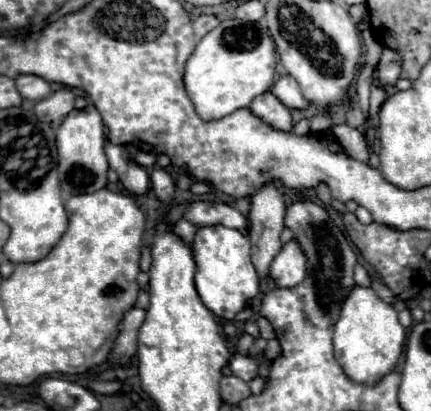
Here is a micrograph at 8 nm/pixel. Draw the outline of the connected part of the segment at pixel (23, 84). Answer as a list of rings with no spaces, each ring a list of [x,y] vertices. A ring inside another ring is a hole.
[[[20,74],[20,76],[16,76],[16,88],[22,94],[22,98],[36,100],[36,102],[50,94],[50,84],[44,78],[34,76],[34,74]]]

